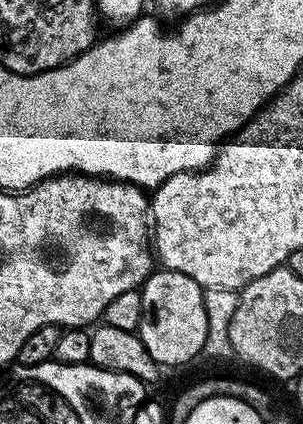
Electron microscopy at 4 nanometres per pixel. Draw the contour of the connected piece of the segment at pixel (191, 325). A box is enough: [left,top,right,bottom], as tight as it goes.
[138,269,208,369]

